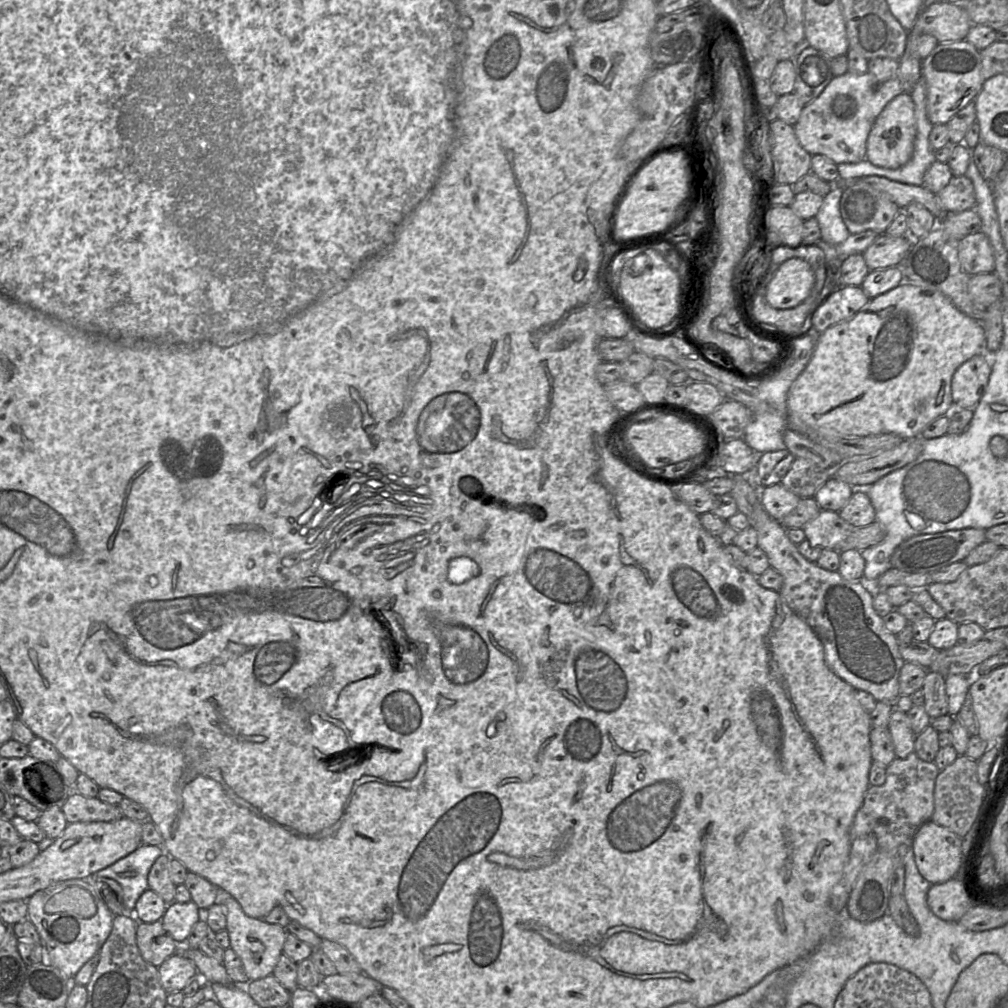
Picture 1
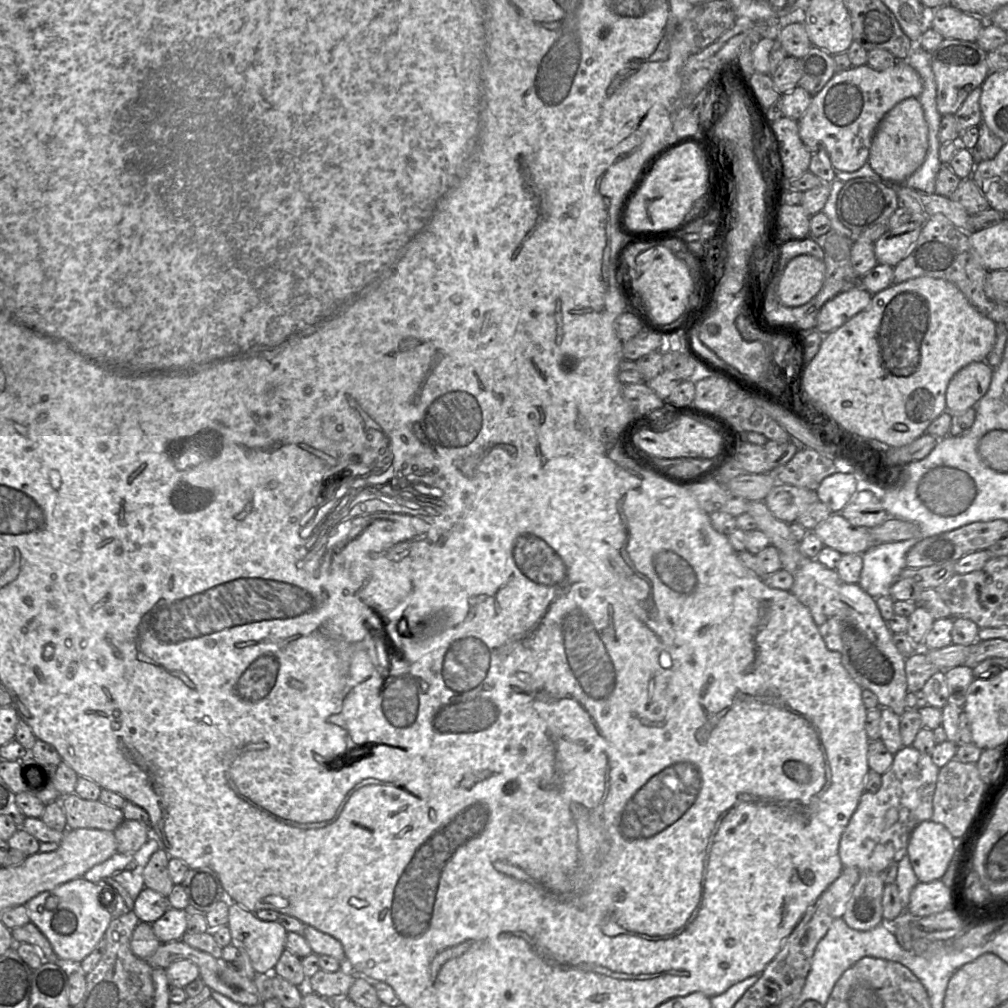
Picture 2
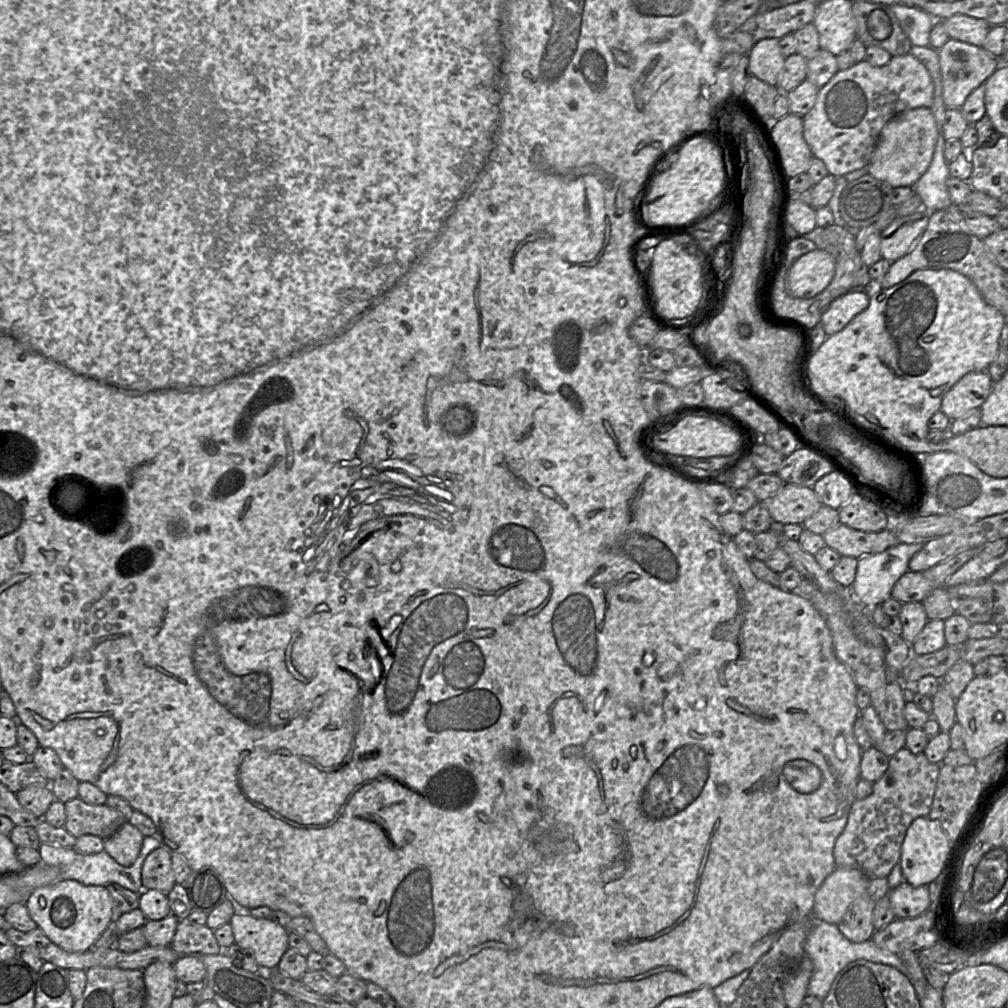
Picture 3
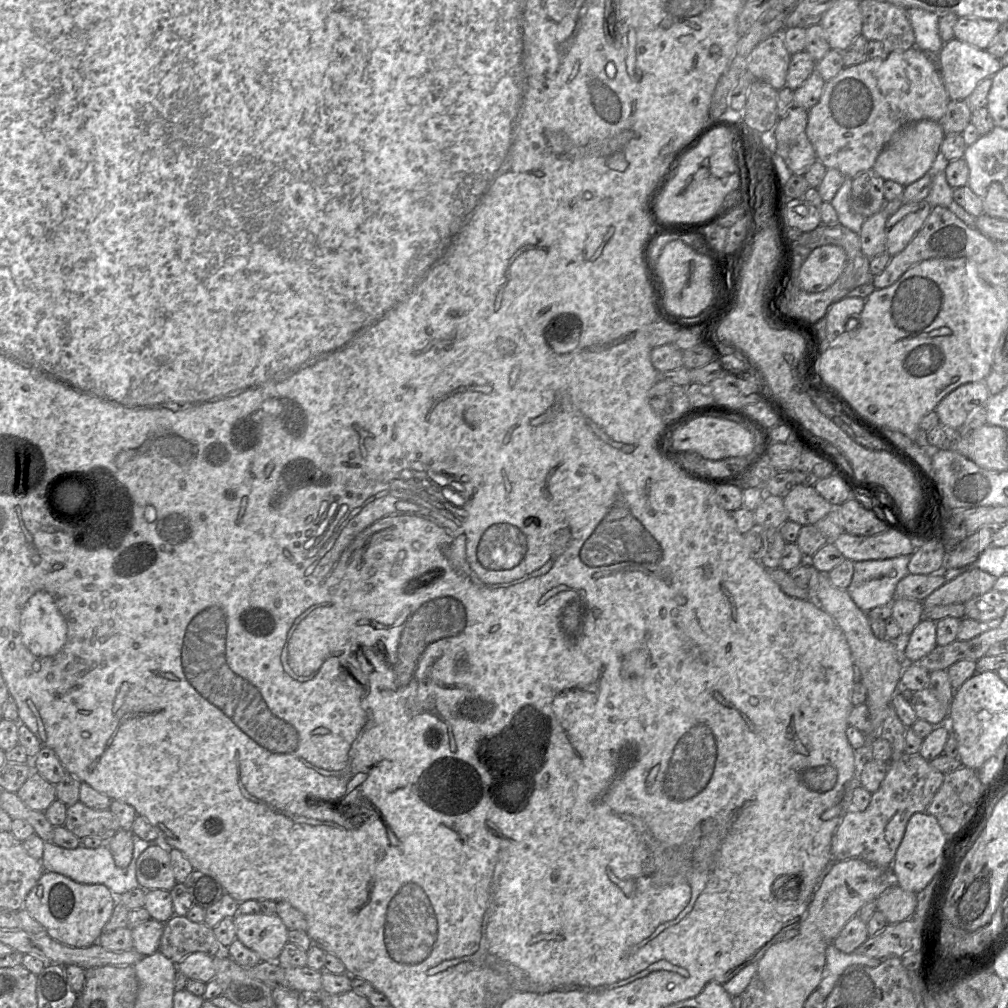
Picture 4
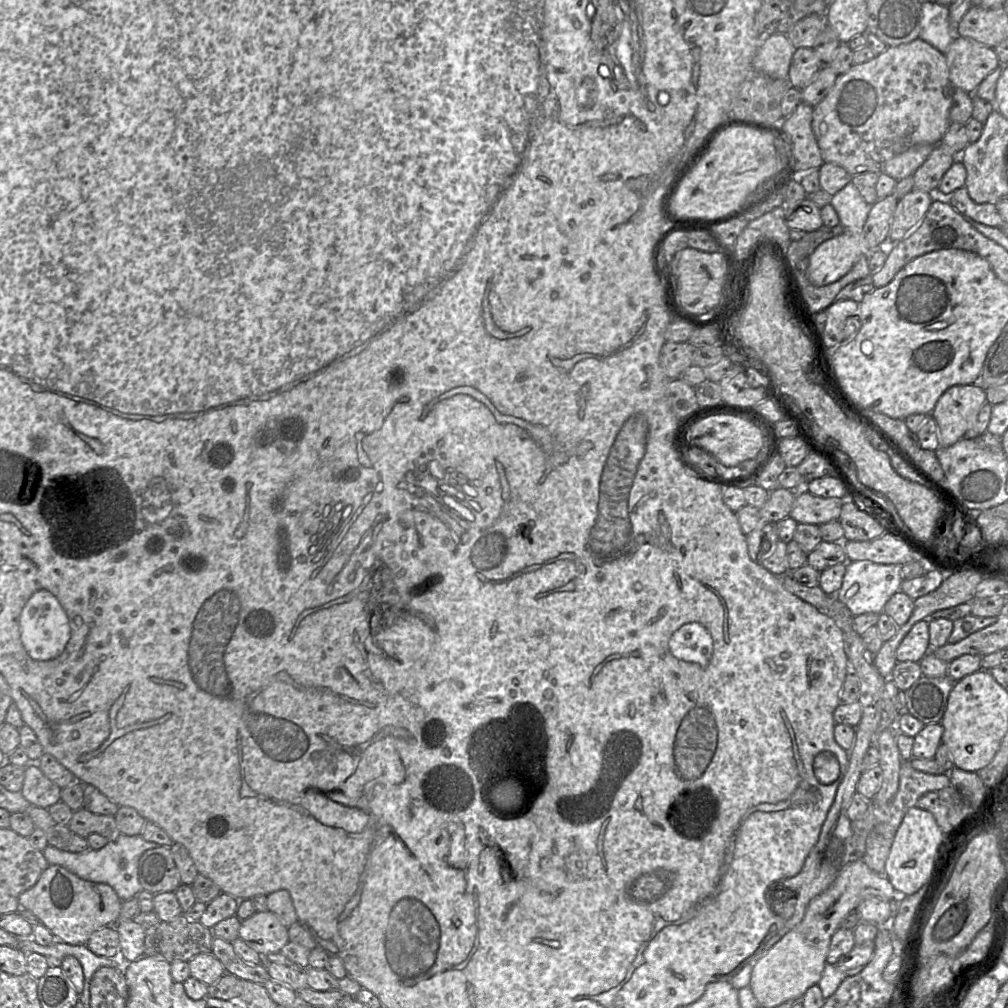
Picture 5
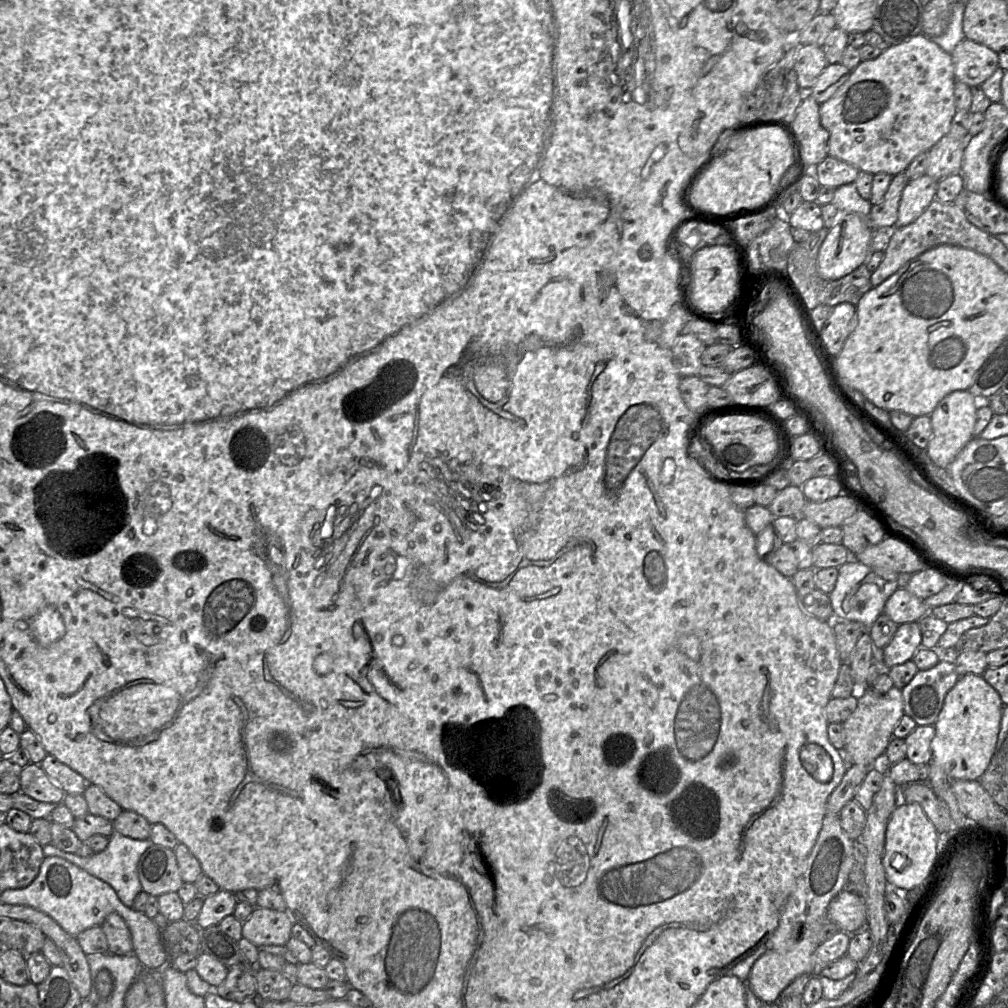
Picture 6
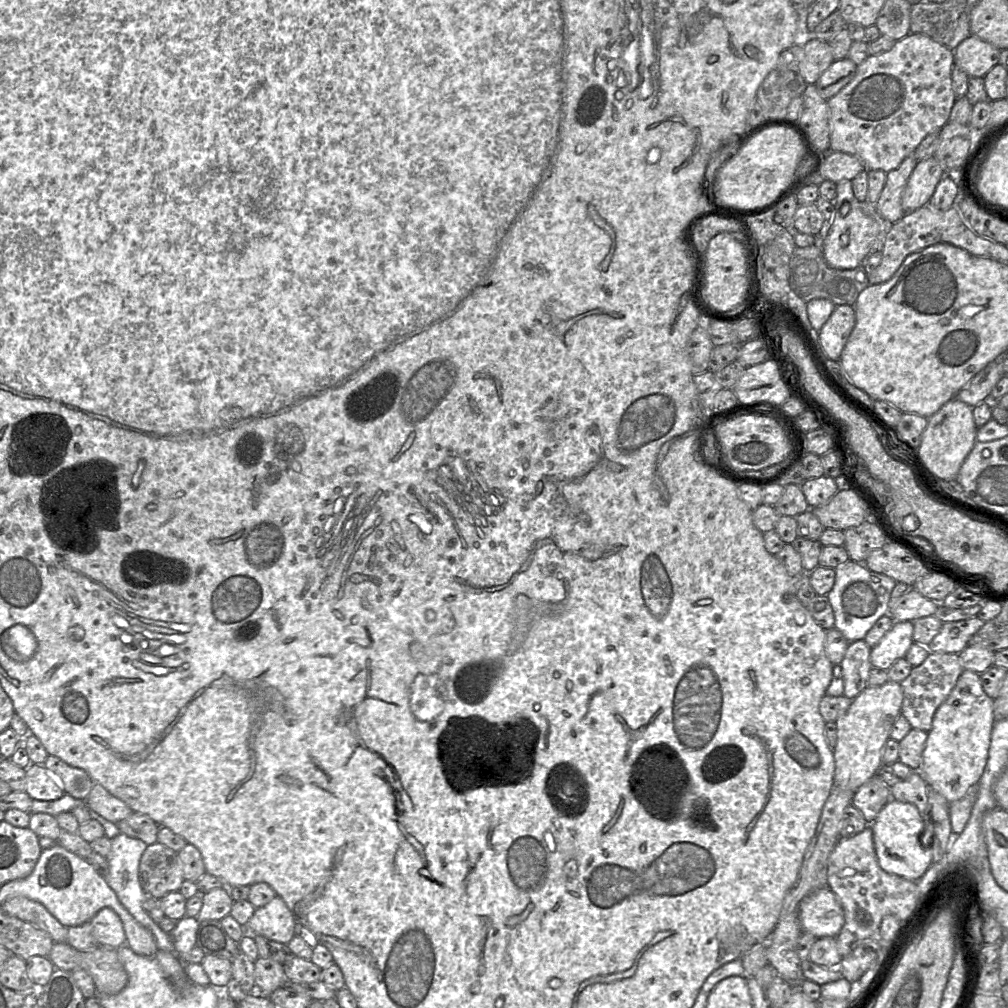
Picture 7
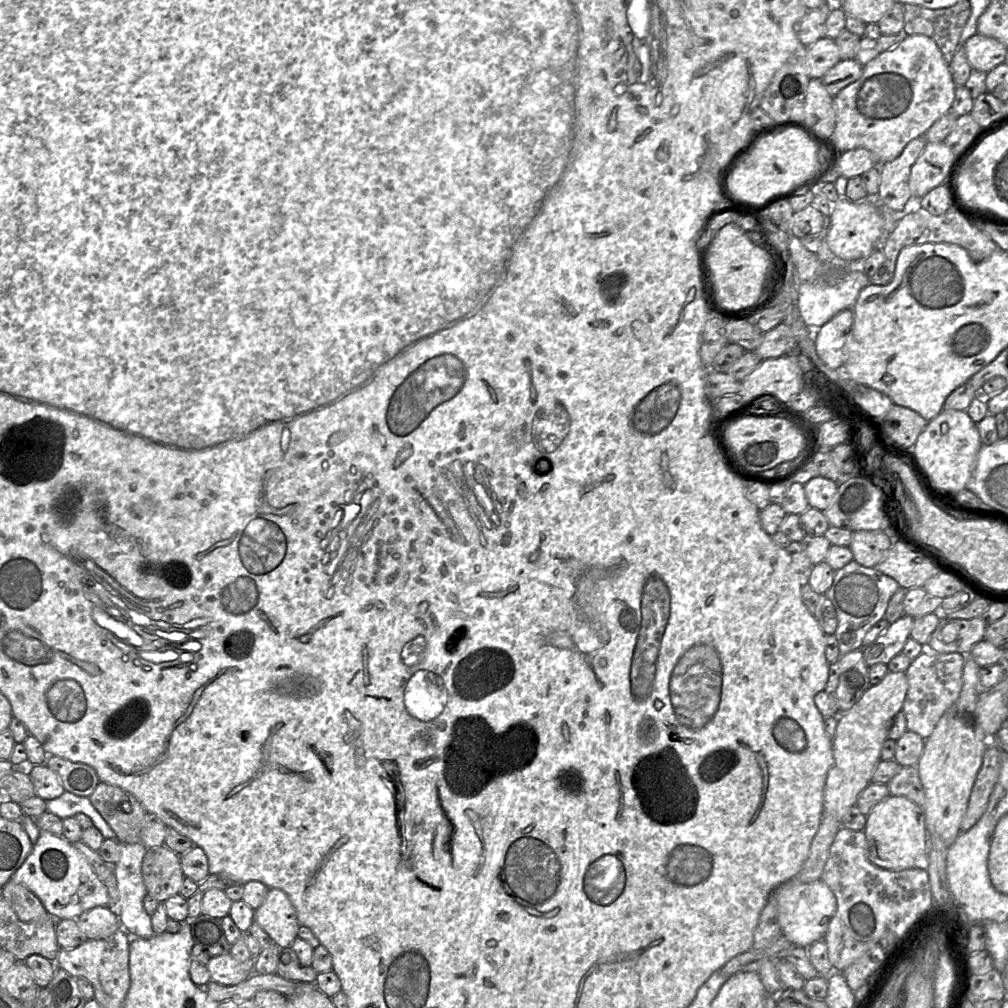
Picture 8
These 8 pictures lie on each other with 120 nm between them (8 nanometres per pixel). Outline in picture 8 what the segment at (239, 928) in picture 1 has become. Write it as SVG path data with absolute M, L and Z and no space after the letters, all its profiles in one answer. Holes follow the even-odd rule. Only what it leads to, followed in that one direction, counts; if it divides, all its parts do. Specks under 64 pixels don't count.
M270 888L263 903L254 910L254 921L280 948L291 947L300 927L295 907L287 894Z

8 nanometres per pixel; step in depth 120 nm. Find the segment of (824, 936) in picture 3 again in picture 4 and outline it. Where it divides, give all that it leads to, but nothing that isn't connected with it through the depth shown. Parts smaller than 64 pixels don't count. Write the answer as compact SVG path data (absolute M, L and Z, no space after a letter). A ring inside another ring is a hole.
M830 943L826 948L826 962L817 990L827 997L832 992L837 979L848 967L852 965L876 967L881 961L878 958L870 958L860 954L843 953L833 943Z

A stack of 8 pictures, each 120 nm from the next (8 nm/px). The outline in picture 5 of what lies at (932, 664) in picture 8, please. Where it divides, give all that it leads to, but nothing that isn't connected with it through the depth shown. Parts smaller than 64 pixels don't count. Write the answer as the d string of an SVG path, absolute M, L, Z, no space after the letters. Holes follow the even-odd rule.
M921 676L908 690L906 690L906 710L912 716L920 720L923 724L940 723L948 696L953 688L955 681L950 677L930 678Z

